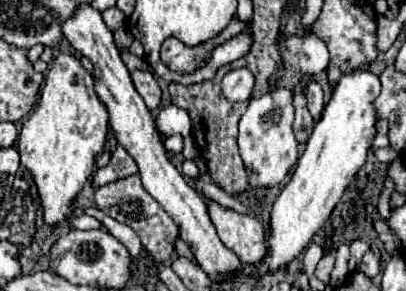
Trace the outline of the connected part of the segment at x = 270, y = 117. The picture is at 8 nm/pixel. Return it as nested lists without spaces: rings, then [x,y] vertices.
[[[282,74],[276,80],[274,90],[260,98],[252,98],[248,110],[240,118],[238,148],[248,174],[248,184],[252,188],[266,190],[280,184],[298,160],[298,140],[292,130],[294,124],[292,100],[294,90],[284,90],[284,74]]]

